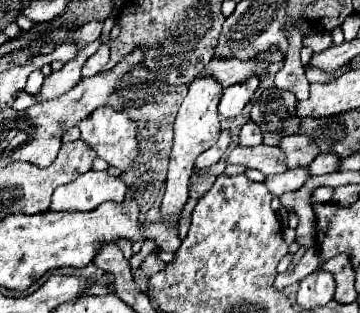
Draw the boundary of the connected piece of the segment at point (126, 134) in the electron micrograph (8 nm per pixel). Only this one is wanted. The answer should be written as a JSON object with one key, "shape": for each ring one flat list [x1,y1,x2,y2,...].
{"shape":[[101,107,79,123,81,141,85,141,97,157,121,171,129,169,137,157,137,125,125,113]]}

